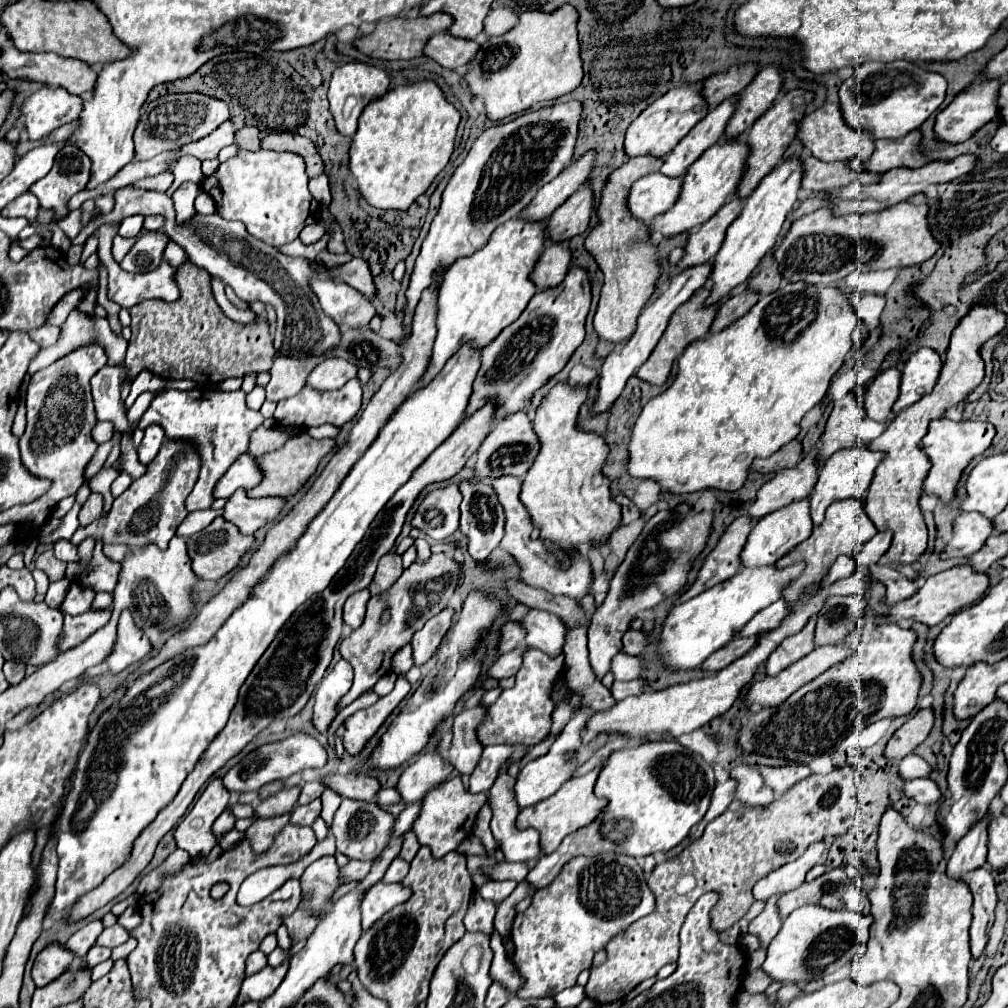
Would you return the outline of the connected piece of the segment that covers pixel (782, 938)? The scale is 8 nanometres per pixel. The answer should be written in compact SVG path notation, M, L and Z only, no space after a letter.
M804 905L796 909L790 917L784 919L782 929L778 935L770 941L768 945L768 957L762 965L762 969L776 981L782 983L806 983L812 979L820 979L824 975L830 975L832 971L840 969L842 965L850 963L856 955L860 955L868 943L868 931L872 927L872 917L870 915L860 915L852 913L848 909L826 909L820 905Z

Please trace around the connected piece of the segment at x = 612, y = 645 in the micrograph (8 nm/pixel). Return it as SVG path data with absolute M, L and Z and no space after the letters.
M680 503L674 509L658 511L644 525L640 537L628 549L626 559L616 569L608 597L592 615L592 625L588 627L588 657L596 679L602 679L610 671L612 657L622 649L622 635L630 629L638 611L656 607L662 599L674 597L686 585L694 559L710 539L712 521L714 511L694 511L690 505Z

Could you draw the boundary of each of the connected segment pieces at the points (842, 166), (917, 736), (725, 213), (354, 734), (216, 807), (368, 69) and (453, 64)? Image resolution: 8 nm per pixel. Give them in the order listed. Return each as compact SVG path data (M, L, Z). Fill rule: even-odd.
M806 155L804 159L804 181L802 187L806 191L834 191L836 187L846 187L848 183L876 183L880 175L876 173L858 173L848 171L848 161L820 161L814 155Z
M920 709L914 717L910 717L888 741L886 745L886 757L890 759L904 759L908 753L912 753L932 731L934 727L934 709Z
M732 197L724 207L718 209L714 217L710 217L706 223L690 231L688 243L686 243L686 255L678 263L678 269L686 269L704 261L714 259L718 249L722 247L726 229L734 223L734 219L740 215L744 205L744 199Z
M404 675L398 677L396 687L392 689L390 695L380 698L377 703L371 705L365 711L355 713L350 717L346 717L346 733L344 733L344 747L348 753L358 753L366 741L372 737L378 727L386 721L386 717L398 707L398 703L408 695L410 691L410 683L406 681Z
M212 779L204 789L192 811L180 821L176 829L176 845L186 849L192 859L204 857L216 845L216 839L210 831L214 819L226 809L230 793L224 791L222 779Z
M346 63L342 67L336 67L336 71L332 73L332 79L330 79L330 89L328 89L330 113L334 115L336 129L342 135L354 135L356 133L356 125L358 125L358 117L360 117L362 109L366 107L366 103L384 95L388 91L388 85L390 85L390 79L386 75L386 71L378 69L374 65L368 65L368 63ZM348 95L354 95L358 101L356 101L356 107L350 111L350 115L344 117L344 105L346 105Z
M438 33L430 37L428 45L424 47L424 53L438 61L442 67L456 69L472 61L472 55L480 51L480 45L472 39L460 39L450 33Z

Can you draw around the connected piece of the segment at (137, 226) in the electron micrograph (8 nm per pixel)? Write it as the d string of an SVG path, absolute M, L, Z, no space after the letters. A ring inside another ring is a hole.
M132 215L132 217L122 221L118 235L122 235L122 237L136 237L138 231L142 229L142 225L144 225L144 217L142 215Z

